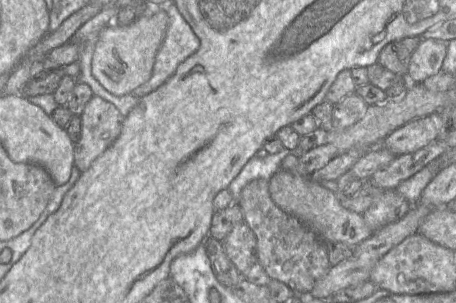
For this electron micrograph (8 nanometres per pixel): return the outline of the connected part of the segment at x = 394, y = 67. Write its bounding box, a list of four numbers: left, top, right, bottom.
[378,36,421,76]

